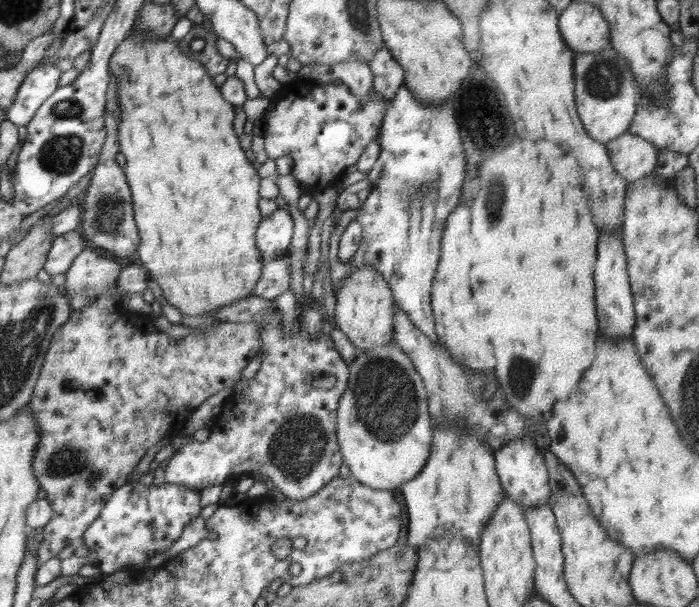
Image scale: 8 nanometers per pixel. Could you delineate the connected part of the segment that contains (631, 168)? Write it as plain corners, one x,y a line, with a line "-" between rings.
627,131
605,145
612,167
628,184
654,172
660,153
654,143

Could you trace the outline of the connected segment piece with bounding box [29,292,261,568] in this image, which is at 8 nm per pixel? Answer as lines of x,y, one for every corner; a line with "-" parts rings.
113,292
102,293
95,297
95,300
84,309
70,313
70,318
63,325
60,325
48,347
44,366
40,368
41,379
38,380
33,400
30,400
29,405
29,412
33,415
33,420
38,424
38,428
42,430
41,438
38,439
36,453
34,453
33,474
37,478
38,484
42,486
42,490
47,494
45,499
49,500
53,507
53,518
43,527
41,533
43,538
36,553
38,555
38,568
47,560
56,557
70,543
76,544
79,540
82,540
86,528
98,518
98,514
107,505
114,491
128,483
128,476
133,472
140,460
144,458
151,446
162,440
163,437
171,436
176,432
181,422
190,418
209,397
223,388
233,388
240,381
242,371
258,353
260,342
261,338
259,338
257,323
231,323
228,321
221,321
218,326
213,325
202,328
198,334
188,334
182,340
174,341
171,336
158,330
151,317
128,311
123,303
113,296

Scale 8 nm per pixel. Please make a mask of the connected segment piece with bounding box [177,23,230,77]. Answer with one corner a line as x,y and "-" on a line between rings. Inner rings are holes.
194,23
184,38
177,41
180,49
187,53
190,59
200,61
206,67
208,75
215,77
217,74
224,74
224,71
228,68
228,64
230,64
230,59
220,55
220,52
218,52
217,45
219,44
216,41
219,39
218,36
214,35
212,28
203,29
200,23
-
196,38
202,38
206,41
205,48
201,51
192,51
190,49
190,42
196,40

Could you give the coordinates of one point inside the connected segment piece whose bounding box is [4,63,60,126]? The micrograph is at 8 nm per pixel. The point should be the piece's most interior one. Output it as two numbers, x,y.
40,83

